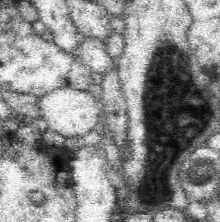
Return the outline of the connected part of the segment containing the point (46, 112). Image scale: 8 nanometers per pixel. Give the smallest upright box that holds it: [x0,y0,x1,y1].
[35,88,101,142]

